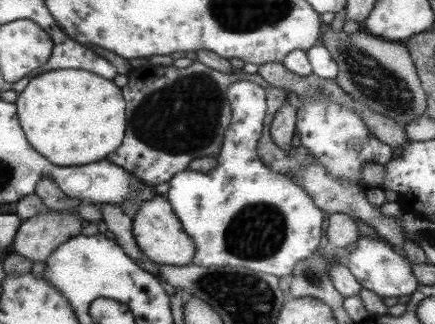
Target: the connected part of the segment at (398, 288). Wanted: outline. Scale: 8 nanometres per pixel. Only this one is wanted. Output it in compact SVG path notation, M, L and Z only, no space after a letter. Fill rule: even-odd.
M361 234L358 236L357 249L346 259L345 265L363 288L376 293L380 298L412 296L419 287L414 269L405 255L399 250L395 252L383 242Z

